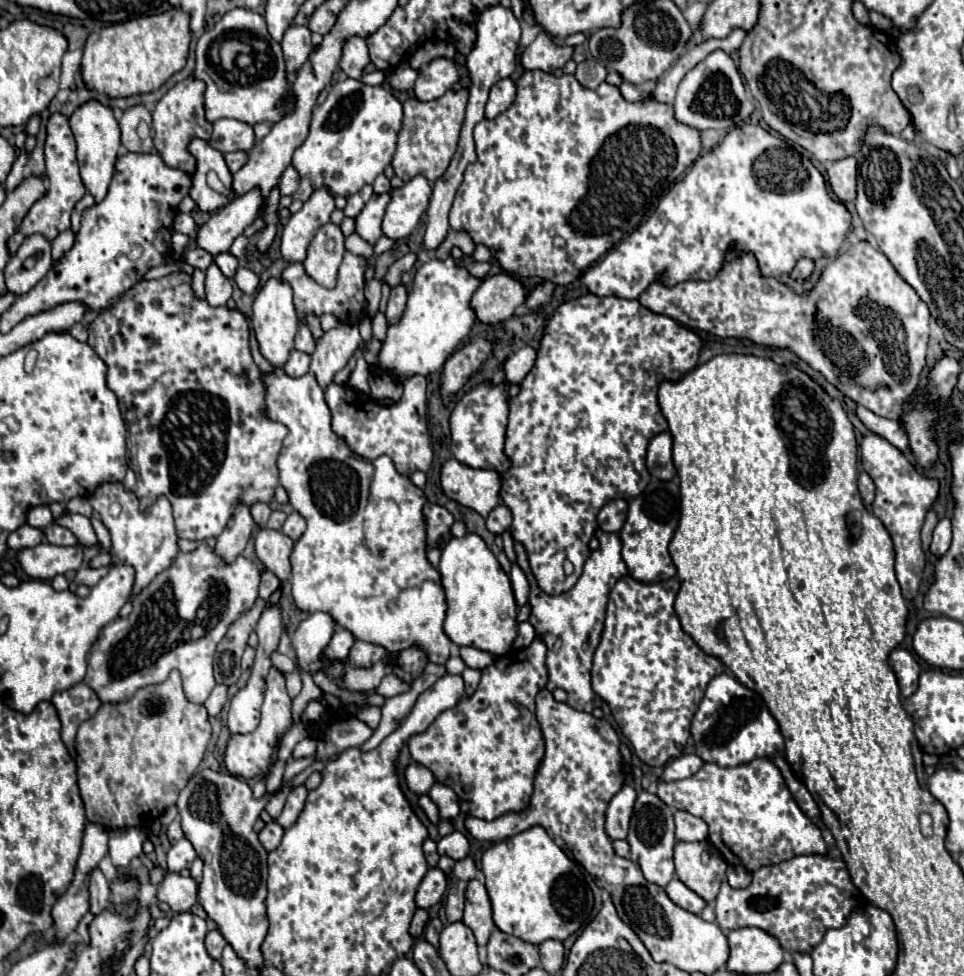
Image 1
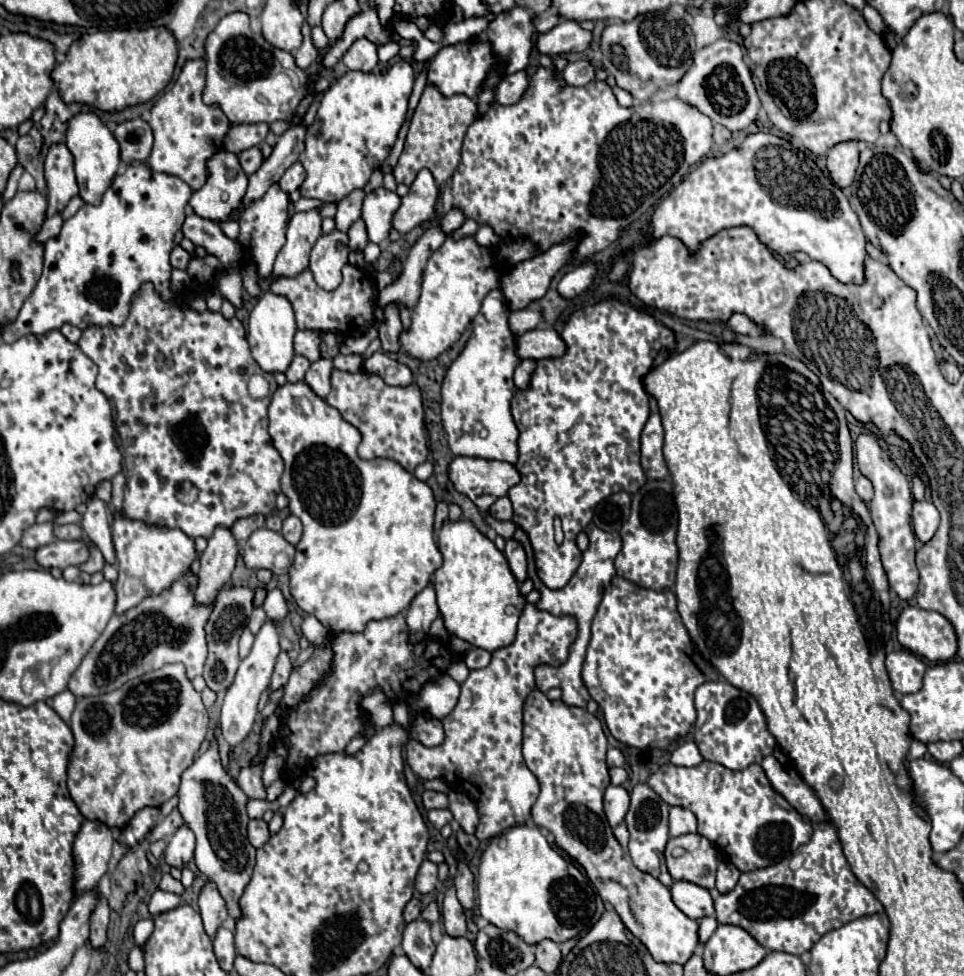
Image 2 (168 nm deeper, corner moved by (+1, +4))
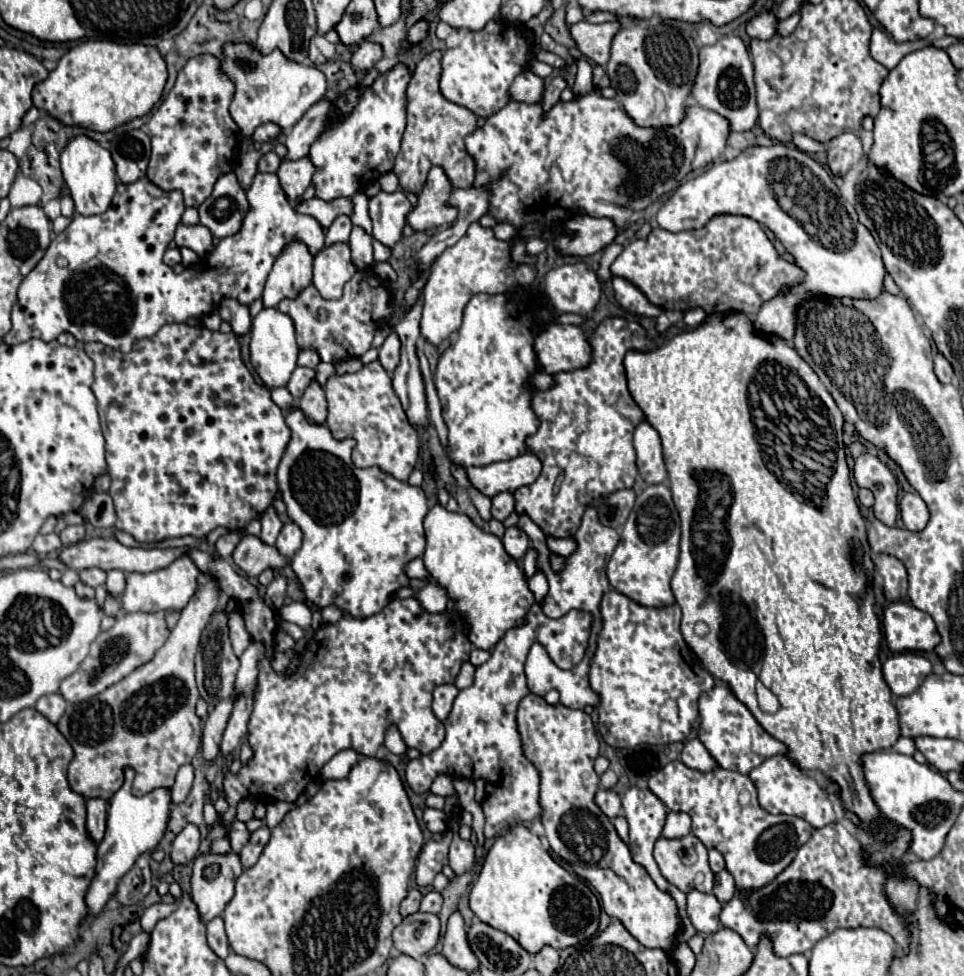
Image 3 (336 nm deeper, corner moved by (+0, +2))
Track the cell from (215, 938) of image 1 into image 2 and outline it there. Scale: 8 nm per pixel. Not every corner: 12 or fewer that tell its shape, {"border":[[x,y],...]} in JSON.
{"border":[[210,880],[198,894],[208,936],[228,920],[226,902]]}

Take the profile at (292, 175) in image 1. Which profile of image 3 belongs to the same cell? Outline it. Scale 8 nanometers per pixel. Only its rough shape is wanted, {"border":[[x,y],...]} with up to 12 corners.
{"border":[[309,158],[279,166],[281,188],[291,204],[309,188],[315,168]]}

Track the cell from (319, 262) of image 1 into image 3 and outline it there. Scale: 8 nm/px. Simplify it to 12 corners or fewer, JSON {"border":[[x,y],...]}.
{"border":[[347,244],[325,246],[313,262],[313,284],[337,300],[359,272]]}

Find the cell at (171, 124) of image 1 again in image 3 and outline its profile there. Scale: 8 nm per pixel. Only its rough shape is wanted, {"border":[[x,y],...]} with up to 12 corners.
{"border":[[211,54],[181,68],[144,131],[147,178],[199,206],[233,170],[235,86]]}

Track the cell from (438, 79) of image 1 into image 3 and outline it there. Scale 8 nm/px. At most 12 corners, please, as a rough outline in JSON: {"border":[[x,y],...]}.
{"border":[[521,28],[453,30],[441,94],[491,116],[529,68]]}

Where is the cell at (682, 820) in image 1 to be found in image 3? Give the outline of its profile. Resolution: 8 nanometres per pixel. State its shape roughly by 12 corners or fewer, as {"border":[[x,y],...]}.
{"border":[[669,812],[665,838],[683,838],[691,832],[685,812]]}

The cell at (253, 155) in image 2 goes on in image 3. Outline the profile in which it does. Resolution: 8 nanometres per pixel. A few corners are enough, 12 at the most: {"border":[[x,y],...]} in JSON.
{"border":[[275,152],[259,160],[259,172],[277,172],[281,158]]}

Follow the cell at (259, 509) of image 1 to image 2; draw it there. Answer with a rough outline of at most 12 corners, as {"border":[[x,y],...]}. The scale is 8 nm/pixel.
{"border":[[264,516],[242,518],[230,528],[238,544],[264,526]]}

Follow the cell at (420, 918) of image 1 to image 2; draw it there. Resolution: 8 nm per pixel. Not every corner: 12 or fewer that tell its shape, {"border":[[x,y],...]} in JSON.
{"border":[[418,898],[406,904],[404,908],[404,920],[420,918],[422,912]]}

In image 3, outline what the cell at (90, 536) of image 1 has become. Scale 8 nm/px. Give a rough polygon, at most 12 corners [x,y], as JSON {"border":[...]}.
{"border":[[99,568],[79,572],[81,580],[93,588],[105,584],[105,572]]}

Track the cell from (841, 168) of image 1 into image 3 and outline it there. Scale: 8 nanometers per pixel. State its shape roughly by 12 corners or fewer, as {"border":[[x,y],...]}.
{"border":[[843,132],[827,144],[827,164],[843,178],[863,156],[855,132]]}

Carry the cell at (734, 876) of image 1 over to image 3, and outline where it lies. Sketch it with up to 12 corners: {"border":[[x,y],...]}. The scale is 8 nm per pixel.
{"border":[[727,870],[715,874],[713,894],[729,902],[735,894],[735,880]]}

